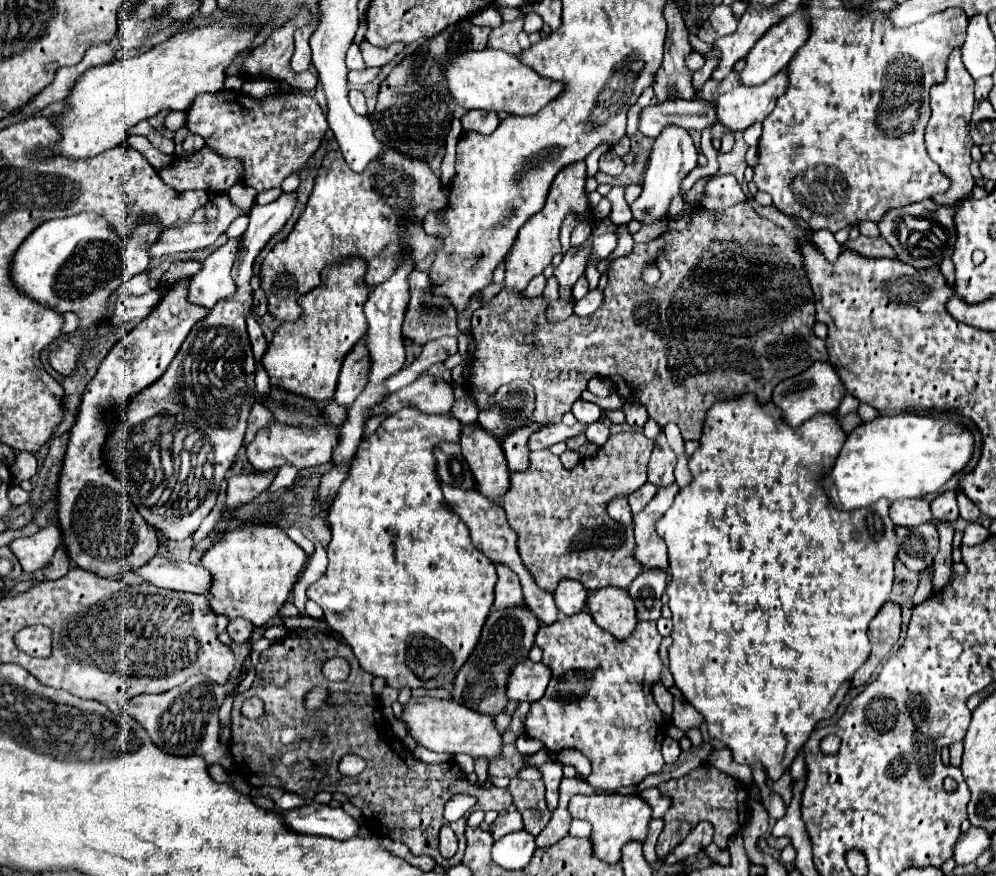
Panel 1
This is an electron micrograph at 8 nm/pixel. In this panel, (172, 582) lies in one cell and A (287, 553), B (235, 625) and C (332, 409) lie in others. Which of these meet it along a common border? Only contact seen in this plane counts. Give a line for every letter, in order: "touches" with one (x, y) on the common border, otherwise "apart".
A: touches (209, 574)
B: apart
C: apart

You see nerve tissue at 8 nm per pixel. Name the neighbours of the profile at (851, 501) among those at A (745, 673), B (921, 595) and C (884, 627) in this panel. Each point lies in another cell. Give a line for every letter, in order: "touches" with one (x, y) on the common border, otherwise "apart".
A: touches (828, 496)
B: apart
C: apart

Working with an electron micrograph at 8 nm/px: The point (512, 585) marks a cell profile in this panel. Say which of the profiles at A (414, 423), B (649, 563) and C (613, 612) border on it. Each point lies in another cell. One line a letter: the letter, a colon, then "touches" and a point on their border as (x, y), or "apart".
A: touches (495, 585)
B: apart
C: apart

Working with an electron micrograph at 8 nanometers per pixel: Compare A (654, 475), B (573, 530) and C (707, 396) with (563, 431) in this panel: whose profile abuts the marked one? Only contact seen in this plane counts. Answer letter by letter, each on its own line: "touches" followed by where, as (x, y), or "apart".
A: apart
B: touches (540, 449)
C: touches (552, 423)

